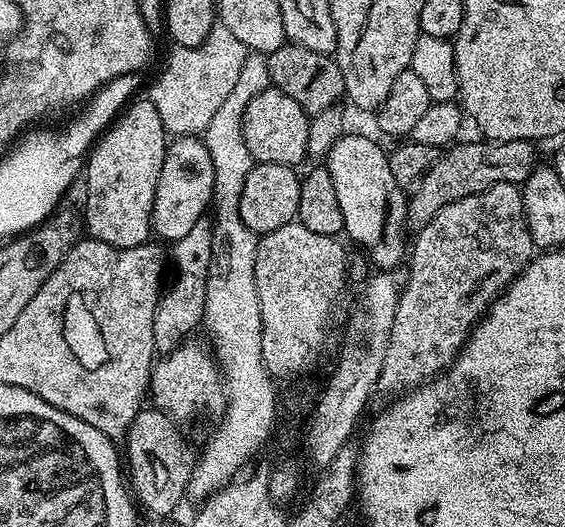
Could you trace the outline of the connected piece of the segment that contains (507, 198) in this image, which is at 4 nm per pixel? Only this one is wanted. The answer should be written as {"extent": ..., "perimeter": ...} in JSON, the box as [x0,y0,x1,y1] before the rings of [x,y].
{"extent":[377,183,535,397],"perimeter":[[[500,183],[483,193],[449,203],[439,209],[439,213],[435,213],[429,224],[420,228],[416,235],[417,240],[414,243],[412,240],[411,254],[407,259],[409,276],[403,279],[395,309],[395,325],[391,325],[387,357],[383,357],[383,369],[377,382],[377,391],[388,397],[400,397],[406,394],[407,389],[420,387],[444,373],[457,359],[482,315],[512,285],[535,255],[525,220],[521,188],[515,183]]]}

